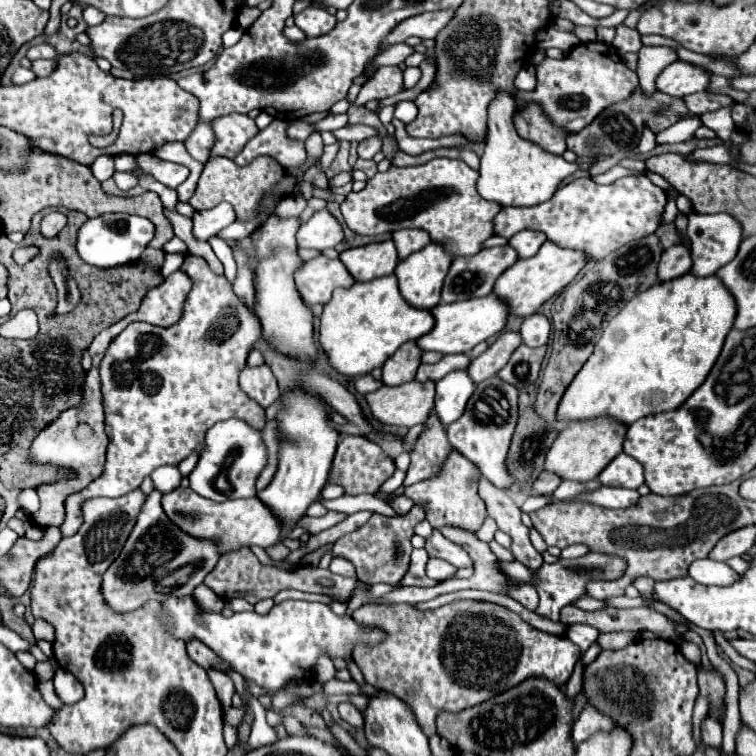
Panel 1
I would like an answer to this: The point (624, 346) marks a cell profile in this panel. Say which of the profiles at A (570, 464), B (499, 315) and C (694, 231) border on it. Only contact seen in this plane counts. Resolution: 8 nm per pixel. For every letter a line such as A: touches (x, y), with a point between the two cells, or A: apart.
A: touches (597, 419)
B: apart
C: touches (701, 277)

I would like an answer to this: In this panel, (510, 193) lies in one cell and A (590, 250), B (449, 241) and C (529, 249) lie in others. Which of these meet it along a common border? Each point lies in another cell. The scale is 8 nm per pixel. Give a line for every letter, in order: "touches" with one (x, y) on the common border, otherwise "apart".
A: touches (531, 205)
B: touches (483, 196)
C: apart

